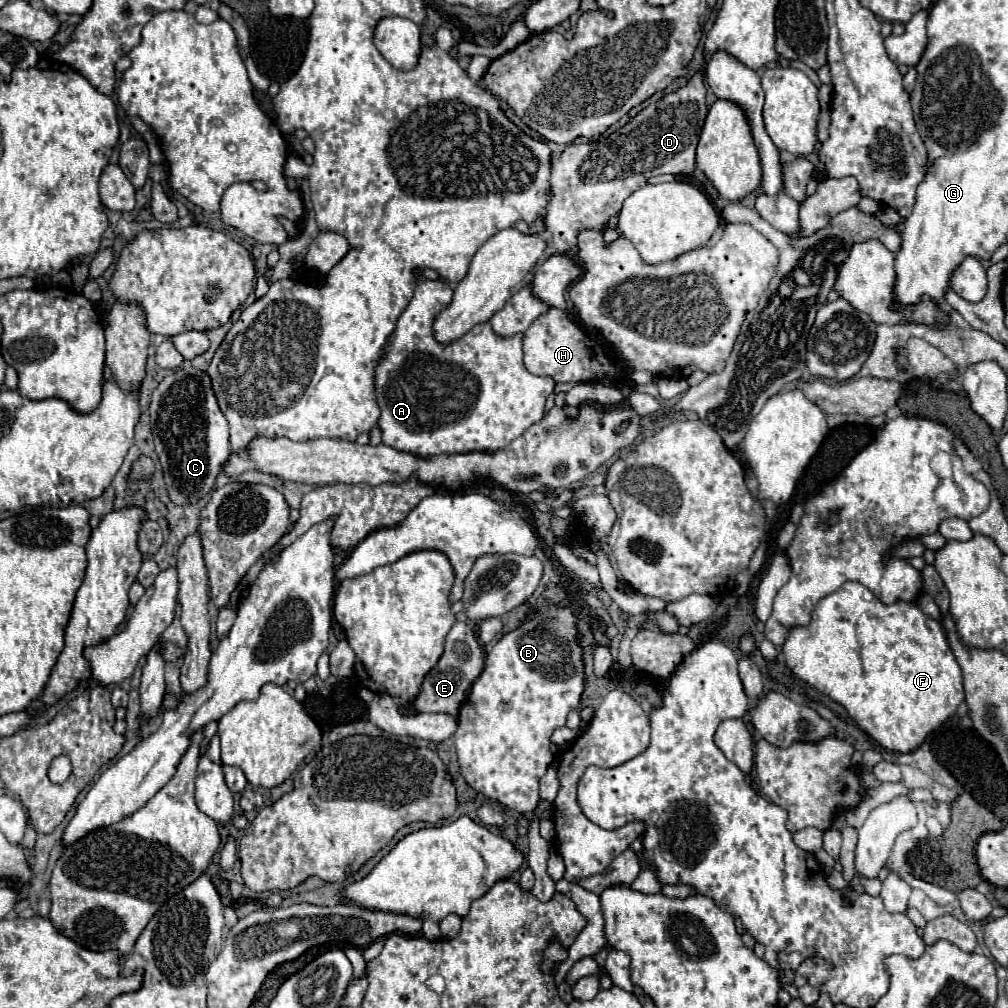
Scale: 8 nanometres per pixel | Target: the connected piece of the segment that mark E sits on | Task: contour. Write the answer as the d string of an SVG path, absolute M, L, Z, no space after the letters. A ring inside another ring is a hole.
M455 622L451 632L445 638L445 650L439 662L423 678L421 690L411 702L411 706L417 712L445 712L445 714L457 716L457 710L461 708L461 702L465 702L465 694L469 692L469 686L477 680L477 674L481 674L483 670L483 660L485 660L485 654L477 642L473 628L465 622Z

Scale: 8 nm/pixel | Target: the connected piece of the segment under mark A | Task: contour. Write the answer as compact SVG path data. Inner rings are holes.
M425 280L425 282L421 282L415 288L415 294L413 294L409 306L399 316L397 326L395 326L393 334L389 336L389 342L383 348L383 358L379 360L379 364L375 368L375 396L377 396L379 408L381 408L379 428L383 432L383 444L393 446L393 448L403 450L403 452L411 452L411 454L423 456L423 458L437 456L437 454L443 454L443 452L469 452L469 450L489 450L489 452L493 452L493 450L505 448L513 438L521 436L533 422L539 422L543 418L543 414L545 414L545 400L547 400L547 396L555 388L555 380L551 376L535 376L535 374L531 374L525 368L525 364L523 364L523 334L515 334L515 336L503 338L503 336L495 334L491 324L487 322L487 324L477 324L473 330L469 330L467 334L463 334L459 340L455 340L451 344L437 342L435 336L433 336L433 322L435 322L437 314L451 304L451 296L453 296L453 288L445 280L437 280L437 282Z

